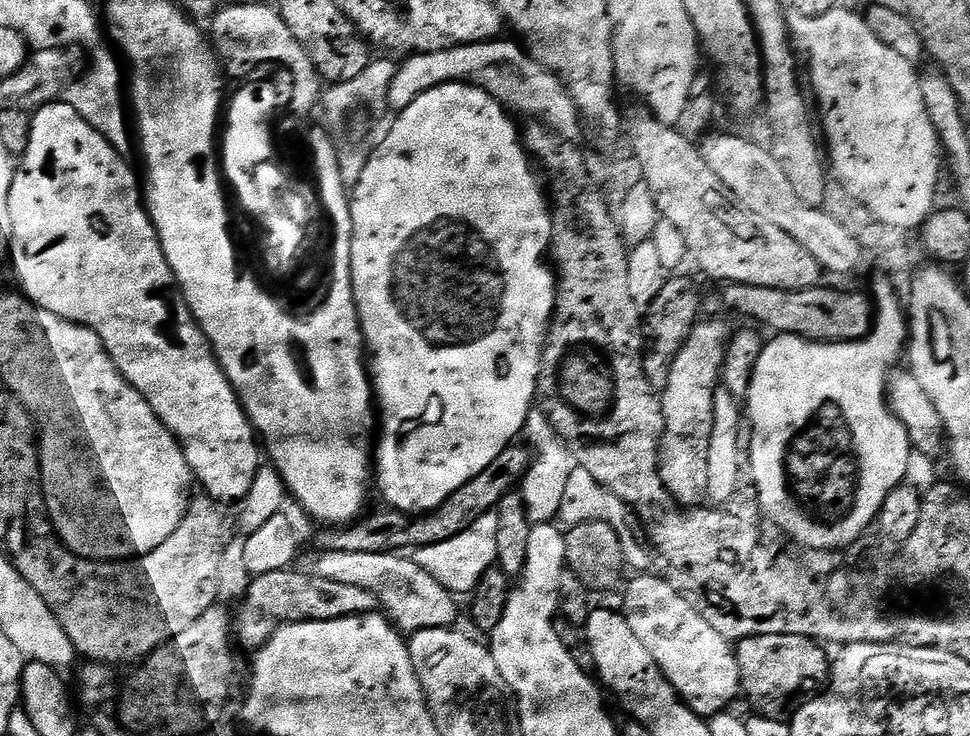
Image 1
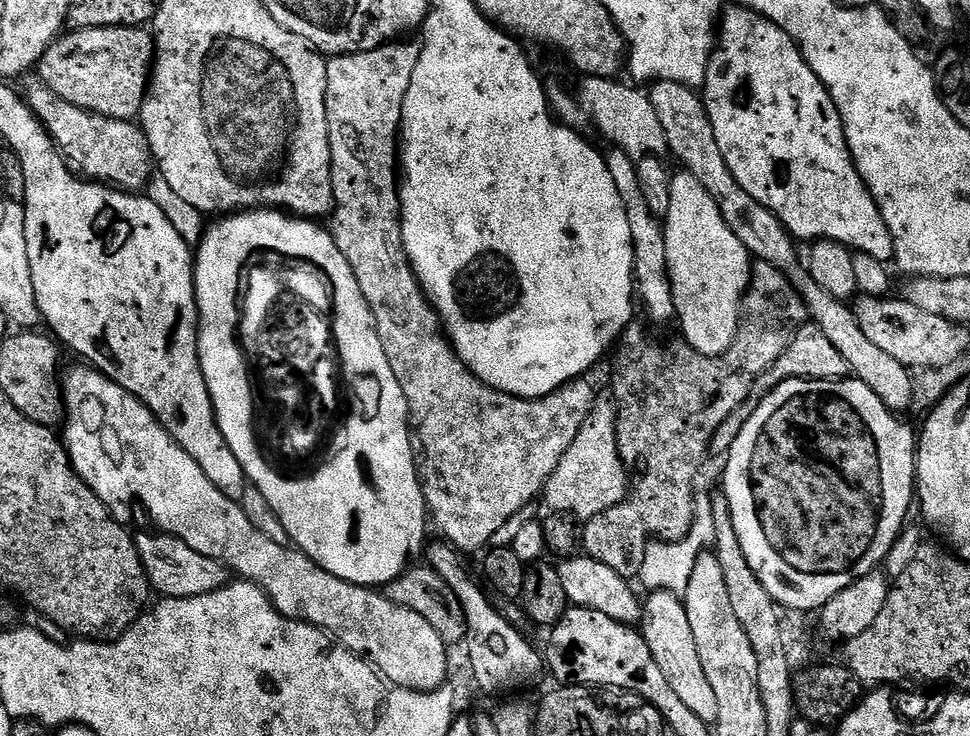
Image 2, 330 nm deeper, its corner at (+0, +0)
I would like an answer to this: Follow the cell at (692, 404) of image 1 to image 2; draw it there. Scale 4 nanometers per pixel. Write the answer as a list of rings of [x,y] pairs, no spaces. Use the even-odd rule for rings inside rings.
[[[811,322],[802,325],[794,342],[786,346],[782,358],[778,358],[778,362],[774,362],[774,366],[766,369],[754,382],[746,402],[742,402],[742,406],[738,406],[738,410],[734,410],[734,414],[730,414],[730,418],[726,418],[722,426],[718,426],[718,430],[712,435],[711,455],[720,456],[720,458],[727,457],[730,446],[734,446],[734,438],[738,438],[738,434],[742,434],[742,426],[750,422],[750,414],[754,414],[754,410],[758,410],[761,402],[782,382],[787,380],[843,380],[849,372],[846,358],[842,358],[841,351],[834,346],[834,342],[830,342],[830,338],[826,338],[826,334],[822,334],[818,325]]]

